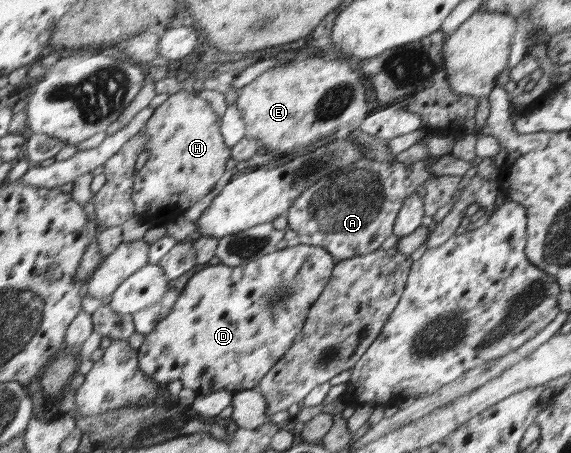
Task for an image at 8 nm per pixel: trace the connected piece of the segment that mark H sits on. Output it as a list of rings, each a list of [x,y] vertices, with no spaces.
[[[179,91],[172,94],[151,114],[140,133],[146,133],[150,141],[145,145],[149,158],[135,176],[133,203],[137,214],[155,215],[169,211],[183,203],[183,211],[196,204],[215,187],[225,173],[225,163],[231,159],[231,149],[225,146],[219,133],[221,119],[211,105],[195,93]]]

